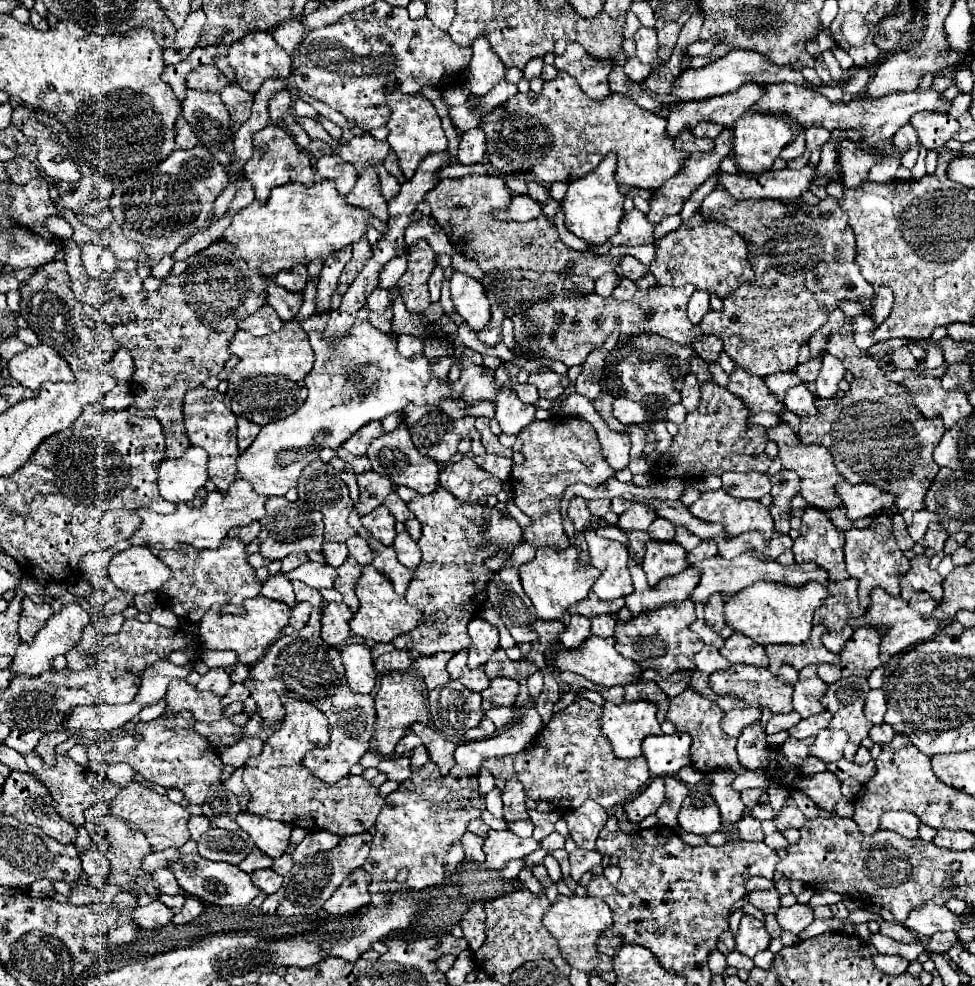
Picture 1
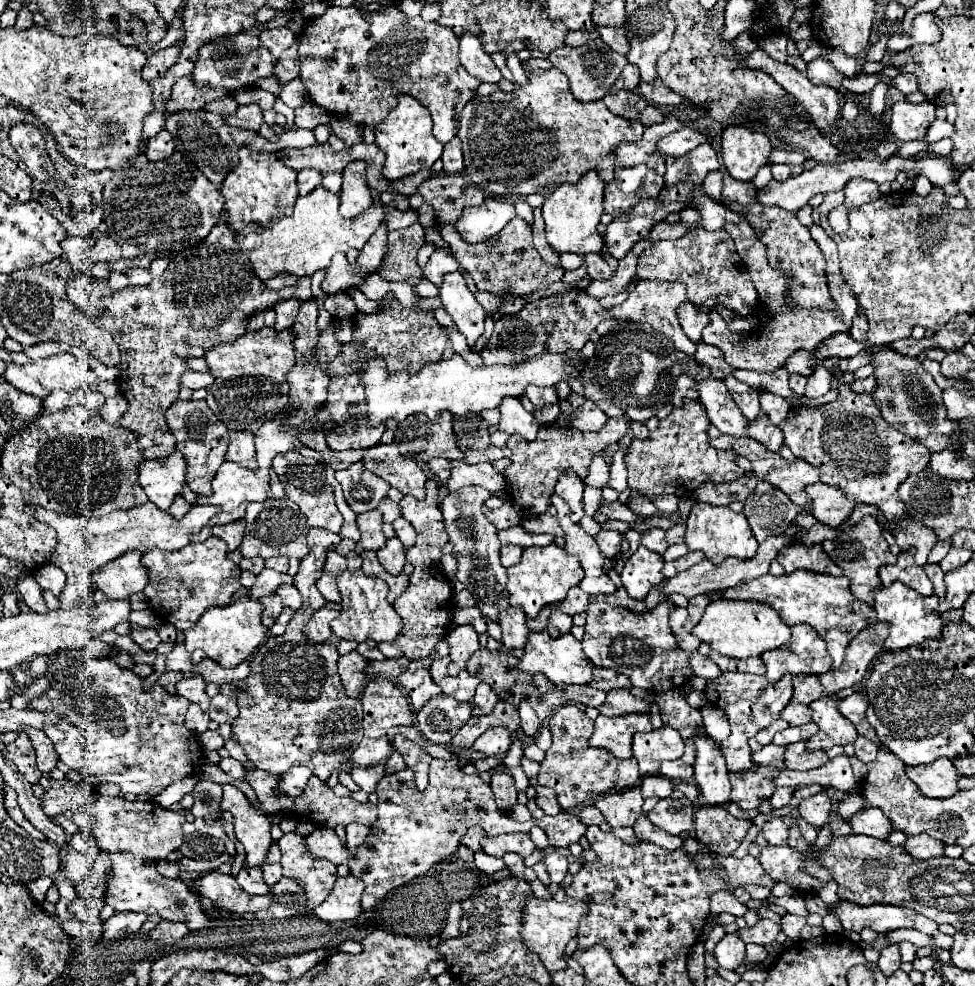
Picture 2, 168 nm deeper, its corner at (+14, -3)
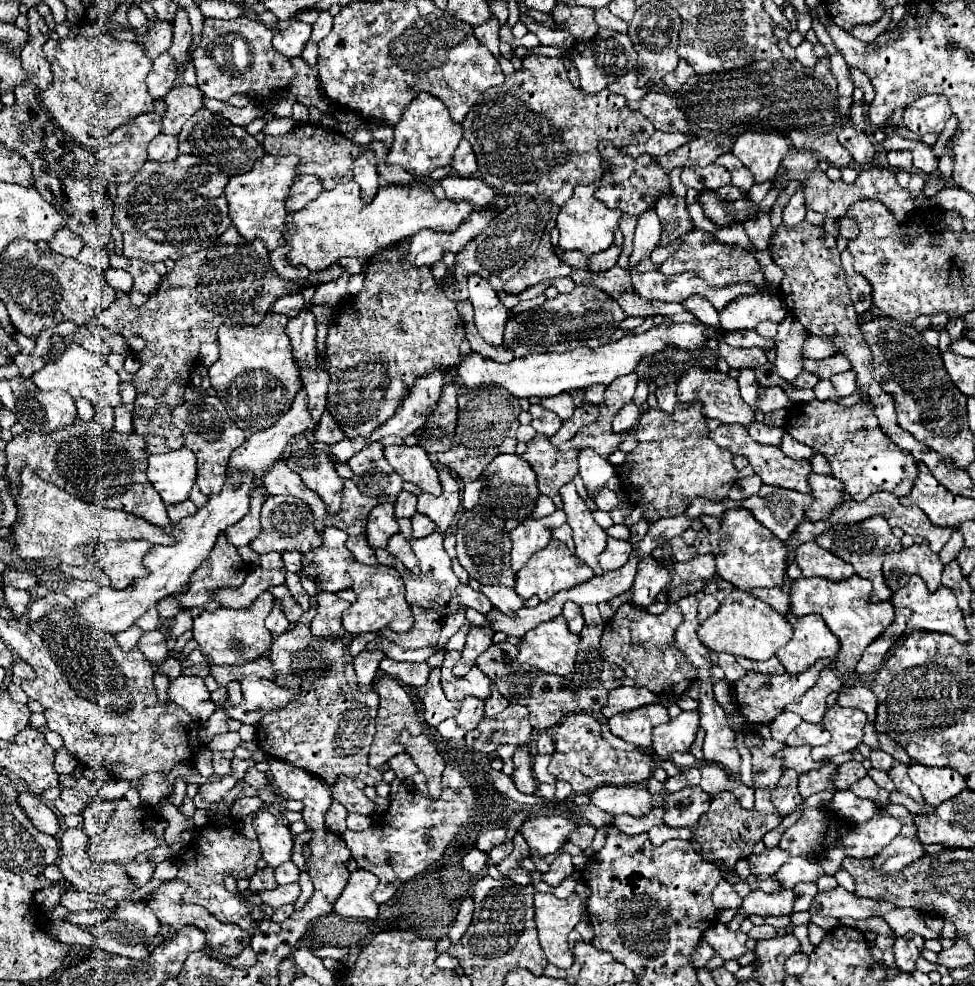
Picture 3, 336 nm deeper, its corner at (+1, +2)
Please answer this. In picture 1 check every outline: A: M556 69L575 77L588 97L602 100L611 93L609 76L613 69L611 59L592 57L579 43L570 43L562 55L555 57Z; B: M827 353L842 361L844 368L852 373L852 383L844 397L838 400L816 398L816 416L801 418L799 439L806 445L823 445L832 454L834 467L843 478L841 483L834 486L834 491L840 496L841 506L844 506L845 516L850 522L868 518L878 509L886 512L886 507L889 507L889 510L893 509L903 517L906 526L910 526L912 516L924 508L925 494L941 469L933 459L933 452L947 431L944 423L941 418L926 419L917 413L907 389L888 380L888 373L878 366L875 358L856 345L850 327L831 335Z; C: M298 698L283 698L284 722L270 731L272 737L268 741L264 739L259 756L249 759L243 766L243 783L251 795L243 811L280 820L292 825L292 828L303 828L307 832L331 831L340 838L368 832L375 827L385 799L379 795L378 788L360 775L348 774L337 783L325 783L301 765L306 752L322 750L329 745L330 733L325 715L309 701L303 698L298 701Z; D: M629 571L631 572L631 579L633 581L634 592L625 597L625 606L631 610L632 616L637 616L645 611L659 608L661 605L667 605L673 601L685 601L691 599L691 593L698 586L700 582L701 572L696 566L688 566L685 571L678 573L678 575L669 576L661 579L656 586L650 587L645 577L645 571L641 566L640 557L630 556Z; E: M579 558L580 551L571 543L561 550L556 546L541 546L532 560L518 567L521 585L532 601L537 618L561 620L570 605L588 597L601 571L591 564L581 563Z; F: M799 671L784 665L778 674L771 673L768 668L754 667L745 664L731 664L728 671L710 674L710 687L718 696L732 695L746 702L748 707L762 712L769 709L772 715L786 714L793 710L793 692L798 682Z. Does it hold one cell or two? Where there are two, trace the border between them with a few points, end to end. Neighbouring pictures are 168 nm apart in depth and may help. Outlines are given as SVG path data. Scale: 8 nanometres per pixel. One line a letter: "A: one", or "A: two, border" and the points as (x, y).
A: one
B: two, border (843, 480), (851, 483), (866, 482), (882, 488), (894, 497), (892, 502), (893, 508)
C: one
D: one
E: one
F: one

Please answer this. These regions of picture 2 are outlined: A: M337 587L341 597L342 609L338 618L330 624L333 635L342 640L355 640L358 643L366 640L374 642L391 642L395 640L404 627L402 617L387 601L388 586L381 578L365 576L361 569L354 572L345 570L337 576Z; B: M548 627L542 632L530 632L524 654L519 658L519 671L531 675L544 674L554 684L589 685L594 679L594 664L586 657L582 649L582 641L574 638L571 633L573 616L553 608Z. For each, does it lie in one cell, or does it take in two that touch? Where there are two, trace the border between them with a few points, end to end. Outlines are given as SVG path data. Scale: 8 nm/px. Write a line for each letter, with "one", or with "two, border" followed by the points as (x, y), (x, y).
A: one
B: two, border (546, 629), (547, 633), (552, 637), (570, 633)

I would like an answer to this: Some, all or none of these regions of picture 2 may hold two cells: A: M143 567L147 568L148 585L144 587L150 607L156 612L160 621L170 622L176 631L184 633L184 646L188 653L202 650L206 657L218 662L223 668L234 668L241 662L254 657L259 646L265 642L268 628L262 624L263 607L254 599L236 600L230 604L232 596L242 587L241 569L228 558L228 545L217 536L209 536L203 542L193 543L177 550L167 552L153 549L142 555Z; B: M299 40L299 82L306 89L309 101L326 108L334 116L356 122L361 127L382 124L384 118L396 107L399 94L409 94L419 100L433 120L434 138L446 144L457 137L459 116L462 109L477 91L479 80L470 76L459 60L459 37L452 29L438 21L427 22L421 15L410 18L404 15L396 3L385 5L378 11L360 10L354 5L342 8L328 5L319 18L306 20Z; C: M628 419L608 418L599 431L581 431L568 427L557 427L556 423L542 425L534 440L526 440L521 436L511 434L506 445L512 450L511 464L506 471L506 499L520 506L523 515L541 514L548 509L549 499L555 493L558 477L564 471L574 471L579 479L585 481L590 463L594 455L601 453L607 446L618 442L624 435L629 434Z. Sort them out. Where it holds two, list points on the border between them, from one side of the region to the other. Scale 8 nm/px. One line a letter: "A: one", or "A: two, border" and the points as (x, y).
A: two, border (229, 605), (210, 607), (191, 627), (183, 632)
B: one
C: one

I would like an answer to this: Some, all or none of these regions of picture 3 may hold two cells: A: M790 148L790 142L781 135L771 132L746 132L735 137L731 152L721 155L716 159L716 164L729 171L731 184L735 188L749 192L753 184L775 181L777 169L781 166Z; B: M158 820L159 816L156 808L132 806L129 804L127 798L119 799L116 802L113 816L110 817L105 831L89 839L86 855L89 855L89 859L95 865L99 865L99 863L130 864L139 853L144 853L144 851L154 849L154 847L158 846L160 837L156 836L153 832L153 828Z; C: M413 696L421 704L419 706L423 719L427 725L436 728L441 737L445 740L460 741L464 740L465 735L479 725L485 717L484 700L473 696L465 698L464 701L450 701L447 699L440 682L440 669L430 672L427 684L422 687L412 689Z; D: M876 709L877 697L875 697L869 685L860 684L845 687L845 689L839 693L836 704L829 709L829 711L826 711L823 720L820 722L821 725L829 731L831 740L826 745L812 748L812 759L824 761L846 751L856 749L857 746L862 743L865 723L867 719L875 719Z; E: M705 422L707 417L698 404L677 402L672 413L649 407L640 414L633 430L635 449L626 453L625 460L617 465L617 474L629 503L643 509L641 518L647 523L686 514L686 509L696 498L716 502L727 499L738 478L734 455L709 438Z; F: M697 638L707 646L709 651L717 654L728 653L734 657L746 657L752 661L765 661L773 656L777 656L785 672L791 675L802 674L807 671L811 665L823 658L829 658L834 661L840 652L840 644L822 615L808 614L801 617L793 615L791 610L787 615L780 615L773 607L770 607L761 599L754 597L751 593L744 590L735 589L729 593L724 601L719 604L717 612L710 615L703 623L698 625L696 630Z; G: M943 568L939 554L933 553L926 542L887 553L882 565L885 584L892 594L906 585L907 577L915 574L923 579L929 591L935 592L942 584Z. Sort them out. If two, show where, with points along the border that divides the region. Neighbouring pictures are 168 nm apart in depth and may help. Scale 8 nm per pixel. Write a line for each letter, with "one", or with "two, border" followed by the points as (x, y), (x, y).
A: two, border (730, 153), (751, 173), (754, 183)
B: one
C: two, border (462, 702), (457, 714), (442, 720), (435, 727)
D: two, border (835, 704), (843, 707), (858, 708), (868, 718)
E: one
F: two, border (784, 615), (790, 624), (792, 635), (775, 655)
G: one

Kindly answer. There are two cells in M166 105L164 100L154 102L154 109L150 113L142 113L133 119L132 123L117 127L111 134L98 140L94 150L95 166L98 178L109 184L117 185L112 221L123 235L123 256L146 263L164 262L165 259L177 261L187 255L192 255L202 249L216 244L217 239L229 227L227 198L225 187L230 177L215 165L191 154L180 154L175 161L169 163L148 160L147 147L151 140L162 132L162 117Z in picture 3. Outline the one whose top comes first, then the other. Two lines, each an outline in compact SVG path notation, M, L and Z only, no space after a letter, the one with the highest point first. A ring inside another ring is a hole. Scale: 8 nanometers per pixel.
M158 100L154 102L152 112L142 113L141 116L133 119L132 123L117 127L111 134L98 140L98 146L94 150L98 178L117 186L131 182L131 178L135 177L143 164L148 161L147 147L149 143L162 132L162 117L165 108L164 100Z
M180 154L169 163L145 162L129 184L117 186L112 221L123 235L122 255L152 264L164 262L165 259L177 261L216 244L217 239L232 227L224 193L229 180L229 175L218 167L191 154Z

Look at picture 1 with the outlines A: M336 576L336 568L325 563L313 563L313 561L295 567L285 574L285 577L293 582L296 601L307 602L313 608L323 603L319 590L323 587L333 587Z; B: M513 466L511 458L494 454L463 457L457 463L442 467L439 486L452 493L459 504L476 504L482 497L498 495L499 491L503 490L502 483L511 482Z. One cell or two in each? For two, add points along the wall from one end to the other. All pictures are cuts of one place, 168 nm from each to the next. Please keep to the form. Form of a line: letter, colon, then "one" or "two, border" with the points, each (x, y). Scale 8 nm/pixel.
A: two, border (293, 582), (300, 580), (318, 590)
B: two, border (472, 457), (480, 467), (495, 474), (503, 482)

